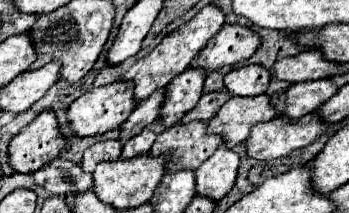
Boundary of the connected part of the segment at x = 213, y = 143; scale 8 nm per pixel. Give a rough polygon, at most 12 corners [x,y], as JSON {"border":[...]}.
{"border":[[193,120],[161,132],[149,154],[171,150],[167,170],[197,170],[221,136]]}

